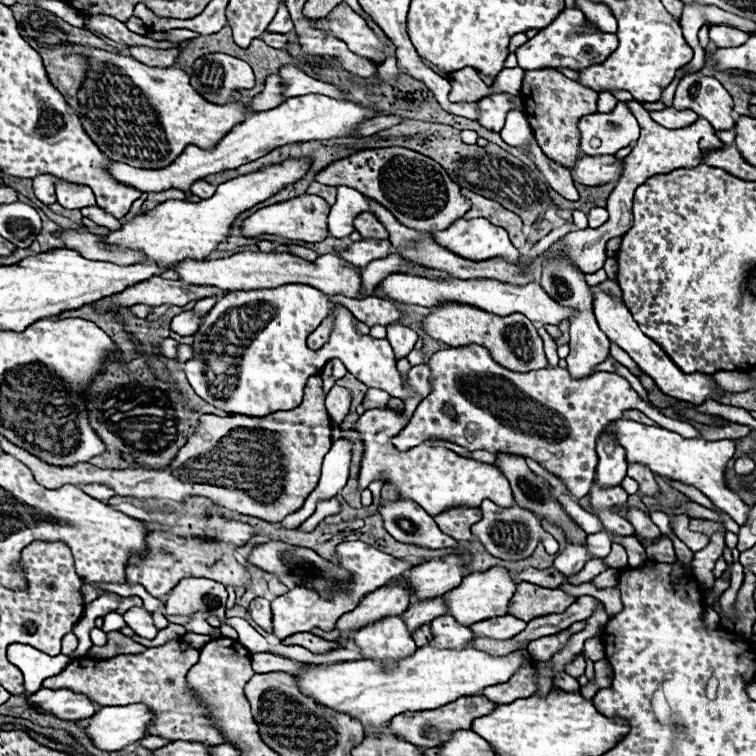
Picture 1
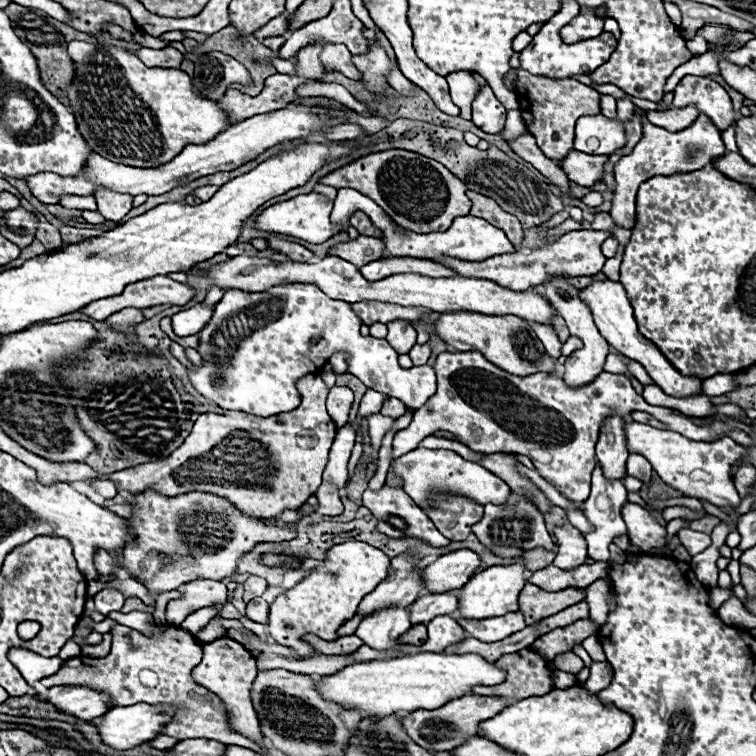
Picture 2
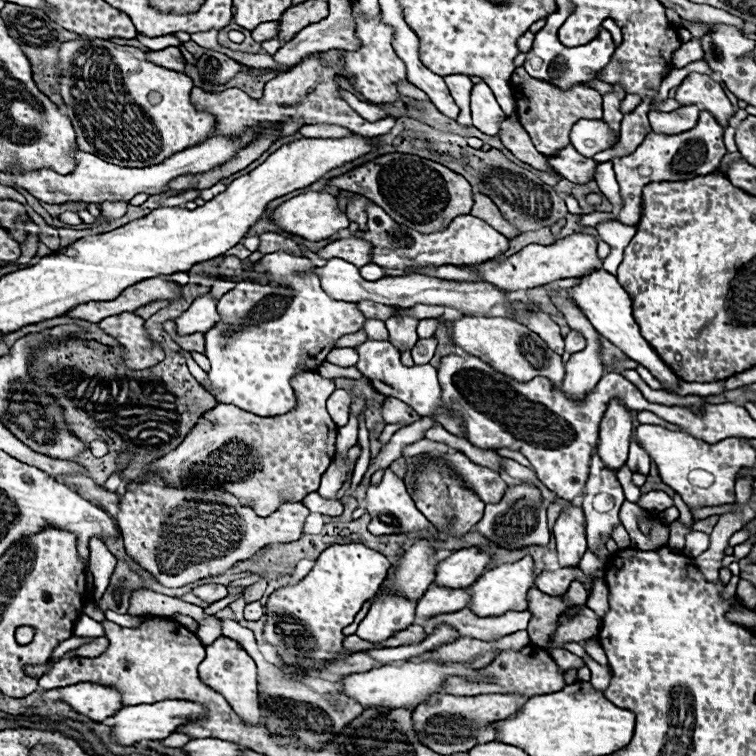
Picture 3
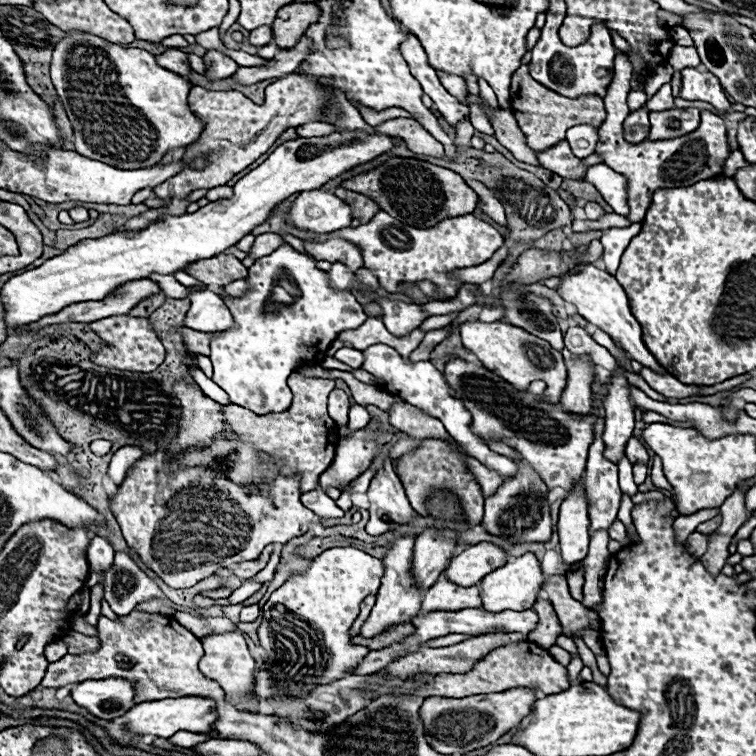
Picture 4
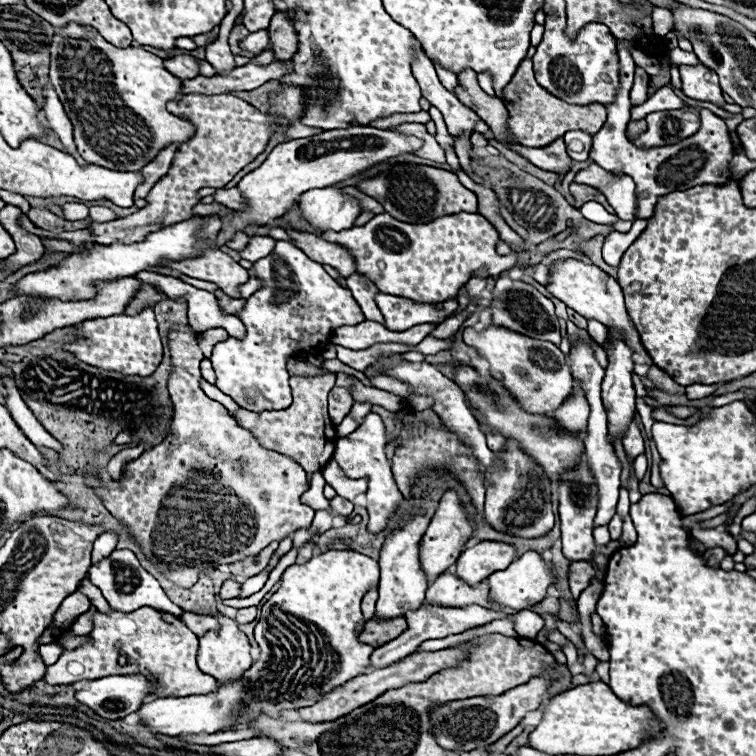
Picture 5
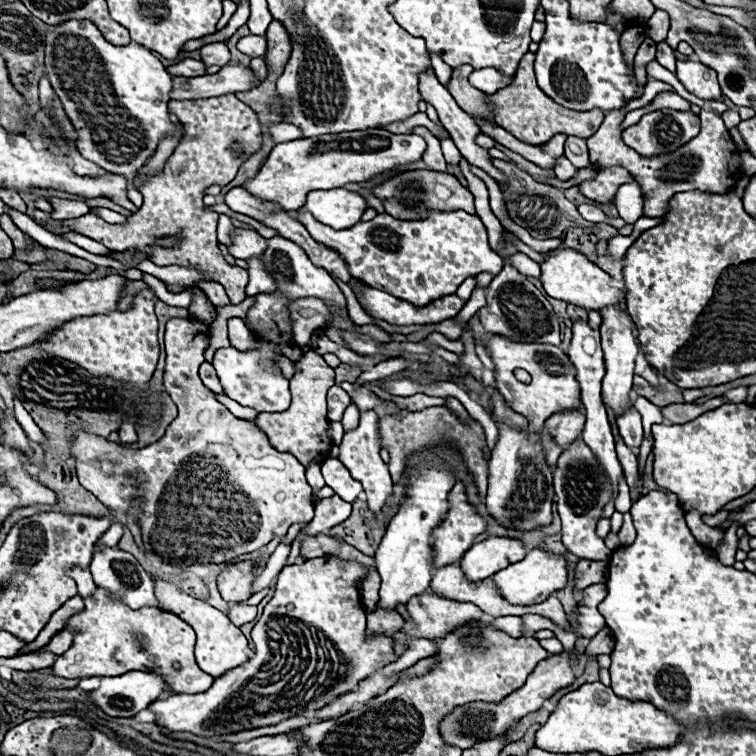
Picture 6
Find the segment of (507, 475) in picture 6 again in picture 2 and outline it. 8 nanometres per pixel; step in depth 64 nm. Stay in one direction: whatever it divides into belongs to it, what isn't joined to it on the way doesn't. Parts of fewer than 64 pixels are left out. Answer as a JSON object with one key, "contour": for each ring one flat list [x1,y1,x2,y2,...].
{"contour":[[516,498,514,506,484,504,484,518,472,526,472,532,490,552,494,552,500,558,520,558,522,552,552,542,544,526,544,516,538,512,538,508,534,508,534,504,528,504,524,498]]}

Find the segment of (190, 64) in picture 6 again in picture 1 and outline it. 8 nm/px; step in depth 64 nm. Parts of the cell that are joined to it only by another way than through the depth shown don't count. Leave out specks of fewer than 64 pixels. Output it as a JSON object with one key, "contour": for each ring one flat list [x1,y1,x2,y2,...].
{"contour":[[130,46,128,52,132,58,136,58,148,66,174,66,174,60,178,56,178,48,156,50,156,48,148,48,148,46]]}

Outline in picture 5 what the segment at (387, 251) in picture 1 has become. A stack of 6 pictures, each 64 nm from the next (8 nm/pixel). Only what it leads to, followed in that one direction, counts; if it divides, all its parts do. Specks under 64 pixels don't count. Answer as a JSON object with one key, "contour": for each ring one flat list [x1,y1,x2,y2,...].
{"contour":[[284,226,284,228,296,240,296,246,300,250,304,250,306,256,310,256,312,260,316,260,320,264,330,264,344,278,356,272,356,260,348,248,334,244,334,242,326,242,314,234,308,234,308,232,294,232,288,226]]}

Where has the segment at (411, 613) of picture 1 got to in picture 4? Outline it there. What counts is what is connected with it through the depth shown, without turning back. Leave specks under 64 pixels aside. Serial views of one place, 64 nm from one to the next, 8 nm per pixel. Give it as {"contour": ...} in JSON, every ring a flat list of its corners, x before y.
{"contour":[[440,576,426,590,420,612,436,612,436,610,456,612,462,608,478,608,478,606,480,606,480,590,476,590,476,586,462,588]]}

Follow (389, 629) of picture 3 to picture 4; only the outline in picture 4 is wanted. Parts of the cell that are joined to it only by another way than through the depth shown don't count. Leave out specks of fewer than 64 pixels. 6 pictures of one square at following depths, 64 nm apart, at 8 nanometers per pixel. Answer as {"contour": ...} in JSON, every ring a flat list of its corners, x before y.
{"contour":[[412,536,400,538,388,550,388,554,384,556,384,568,386,570,384,570,384,576,382,576,382,586,380,586,380,590,376,594,376,604,374,604,368,620,360,628,360,636,364,636,364,638,380,636,392,626,412,622,412,618,420,612,422,594,420,594,420,588,414,588,412,576,408,576,408,564,410,564,410,558,412,558,412,542,414,542]]}

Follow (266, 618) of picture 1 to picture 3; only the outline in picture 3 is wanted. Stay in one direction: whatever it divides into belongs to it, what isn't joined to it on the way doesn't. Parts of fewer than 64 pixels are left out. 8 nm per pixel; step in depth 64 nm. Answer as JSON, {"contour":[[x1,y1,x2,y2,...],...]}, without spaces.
{"contour":[[256,600,252,604,246,604,246,608,244,608,244,618,246,620,260,620,262,616,264,616,264,606,262,606,260,600]]}

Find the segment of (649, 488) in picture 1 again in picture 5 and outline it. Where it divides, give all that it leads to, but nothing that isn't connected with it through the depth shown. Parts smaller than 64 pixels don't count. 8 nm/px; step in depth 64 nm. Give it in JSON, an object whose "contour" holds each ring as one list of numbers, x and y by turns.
{"contour":[[634,420,630,424,630,428,628,428,628,432,624,434,622,444,624,444,624,450,626,450,626,454,630,458,636,458,636,456,644,454,644,440,642,440,642,434,640,434,640,430,638,430]]}

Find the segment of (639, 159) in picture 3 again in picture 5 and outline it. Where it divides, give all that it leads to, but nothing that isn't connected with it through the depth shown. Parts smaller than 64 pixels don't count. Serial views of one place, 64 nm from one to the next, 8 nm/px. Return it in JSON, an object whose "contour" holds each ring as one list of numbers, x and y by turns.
{"contour":[[620,40,618,44,618,64,620,64,620,86,618,86,618,92,616,92,616,98,614,102,610,102,606,108,608,108,608,120,606,124,602,126,600,132,594,134,594,142,592,142,592,160,602,166,602,168,608,168,612,172,624,172,628,174,630,178,634,178,636,182,636,218,648,218,652,216,652,208,656,206,656,196,664,196,664,192,674,192,676,188,692,188,692,184,724,184,730,180,730,160,734,156,734,148,732,148,732,142,728,142,728,126,722,118,718,118,716,114,712,114,708,109,700,109,700,130,676,144,670,144,670,146,656,146,656,148,648,148,648,150,642,150,638,146,634,146,628,138,626,138,626,122,630,120,630,100,628,100,628,92,632,90,632,78,634,78,634,60,628,52,628,44,632,42,626,42,626,40]]}

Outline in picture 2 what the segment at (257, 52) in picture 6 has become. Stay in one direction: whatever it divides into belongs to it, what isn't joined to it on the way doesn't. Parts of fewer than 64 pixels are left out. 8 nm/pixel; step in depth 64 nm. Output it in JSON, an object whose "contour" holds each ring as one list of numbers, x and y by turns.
{"contour":[[282,14,280,18,274,18,266,24,266,28,260,28,260,32,256,32,256,38,268,38,268,36,282,36,288,32,288,14]]}

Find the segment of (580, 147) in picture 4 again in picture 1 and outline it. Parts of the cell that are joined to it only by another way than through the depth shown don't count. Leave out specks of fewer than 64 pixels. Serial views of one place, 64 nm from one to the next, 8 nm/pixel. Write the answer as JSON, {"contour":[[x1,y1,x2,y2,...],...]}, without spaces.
{"contour":[[620,102,608,114,588,114,578,122,580,128,580,146,586,156,604,156,616,154,626,148,630,142,638,140,640,126,628,106]]}

